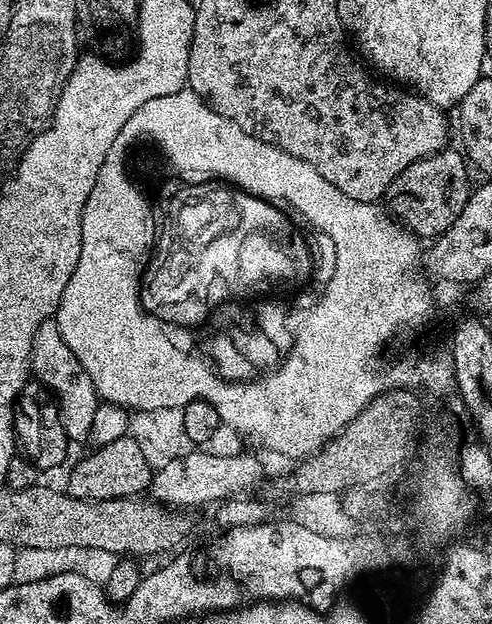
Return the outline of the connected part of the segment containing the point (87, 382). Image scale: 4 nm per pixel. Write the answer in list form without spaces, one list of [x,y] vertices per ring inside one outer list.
[[[53,318],[45,321],[35,335],[31,351],[31,372],[34,379],[36,376],[44,384],[40,385],[59,405],[61,426],[65,430],[68,441],[90,441],[94,415],[97,414],[101,401],[93,384],[93,378],[89,378],[89,374],[77,360],[77,354],[73,354],[65,338],[61,338],[61,330]]]

